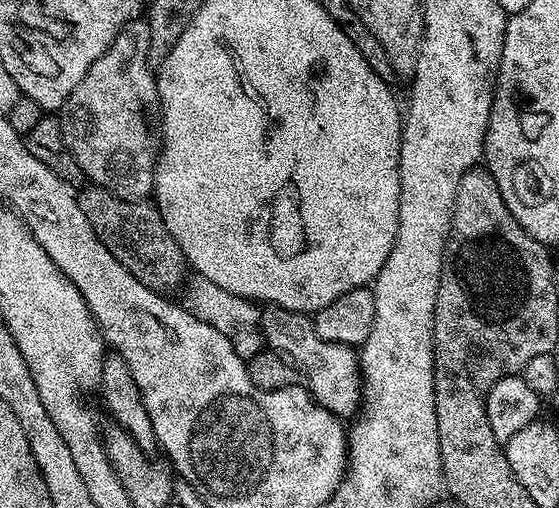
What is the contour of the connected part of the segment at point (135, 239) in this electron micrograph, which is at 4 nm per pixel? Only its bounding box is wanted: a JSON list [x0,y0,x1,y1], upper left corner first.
[79,185,187,295]

